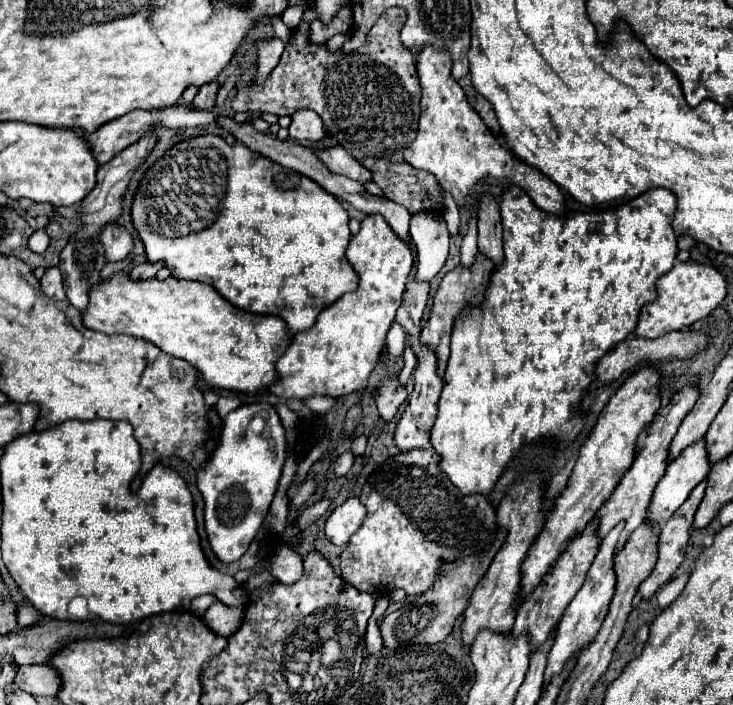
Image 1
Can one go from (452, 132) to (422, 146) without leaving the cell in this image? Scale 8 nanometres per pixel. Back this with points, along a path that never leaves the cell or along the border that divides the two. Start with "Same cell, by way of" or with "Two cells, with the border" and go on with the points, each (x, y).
Same cell, by way of (439, 136)

